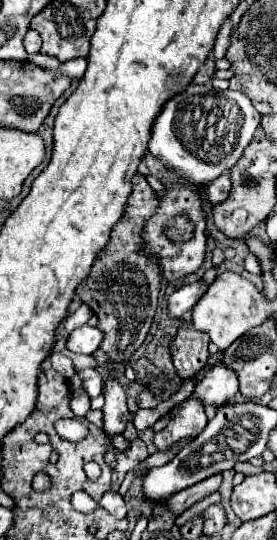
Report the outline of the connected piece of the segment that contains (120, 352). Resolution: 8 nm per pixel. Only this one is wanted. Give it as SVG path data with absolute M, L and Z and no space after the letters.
M135 174L133 192L127 202L125 216L111 230L111 240L107 248L95 260L91 274L85 284L77 288L77 294L99 318L99 328L105 332L101 350L113 362L129 362L133 352L143 344L157 310L157 298L161 290L157 258L145 252L143 246L143 226L159 210L159 198L147 184L145 176Z

